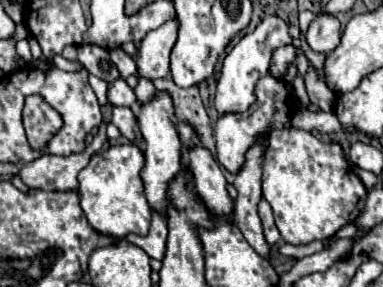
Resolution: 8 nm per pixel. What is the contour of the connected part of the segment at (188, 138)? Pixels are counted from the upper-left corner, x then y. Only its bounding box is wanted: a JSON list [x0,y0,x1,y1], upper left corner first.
[176,124,194,150]

